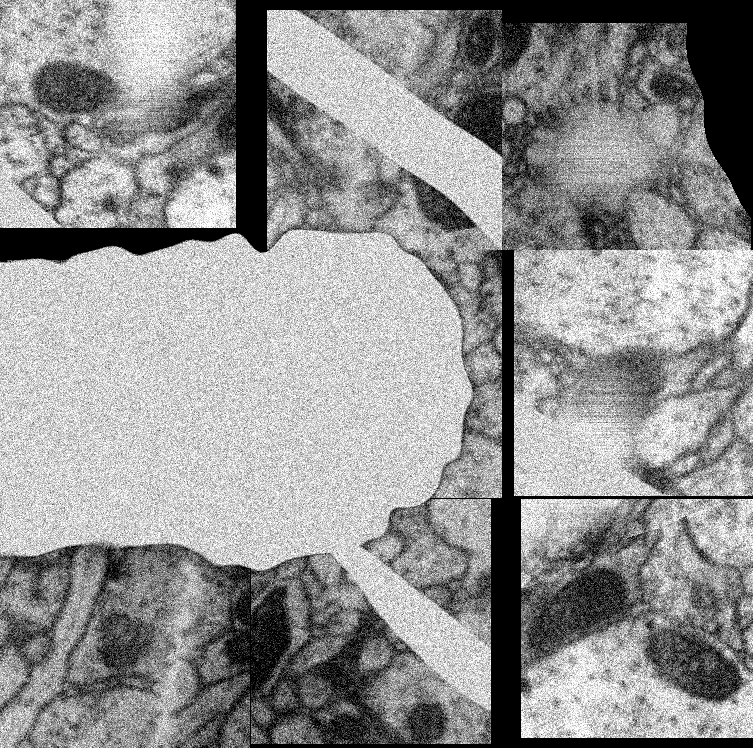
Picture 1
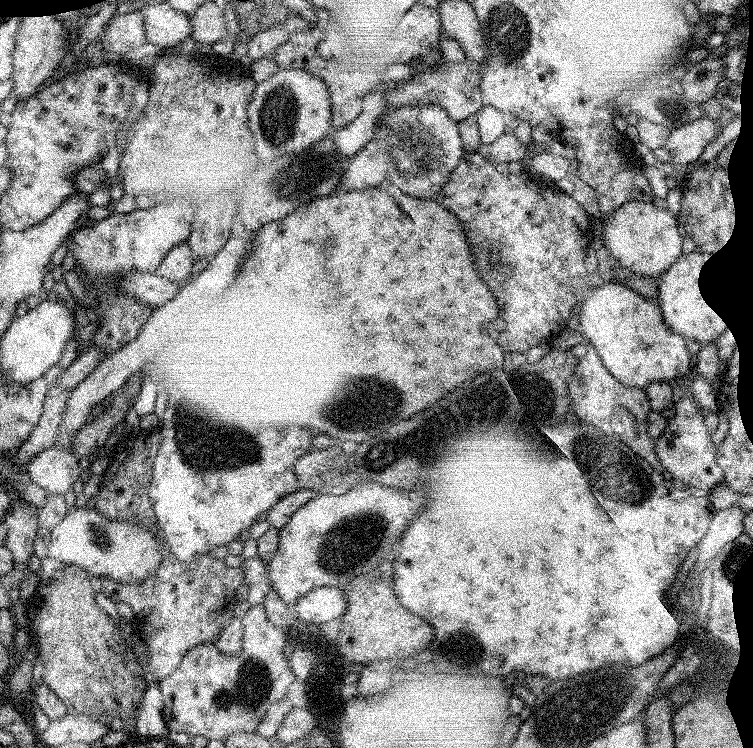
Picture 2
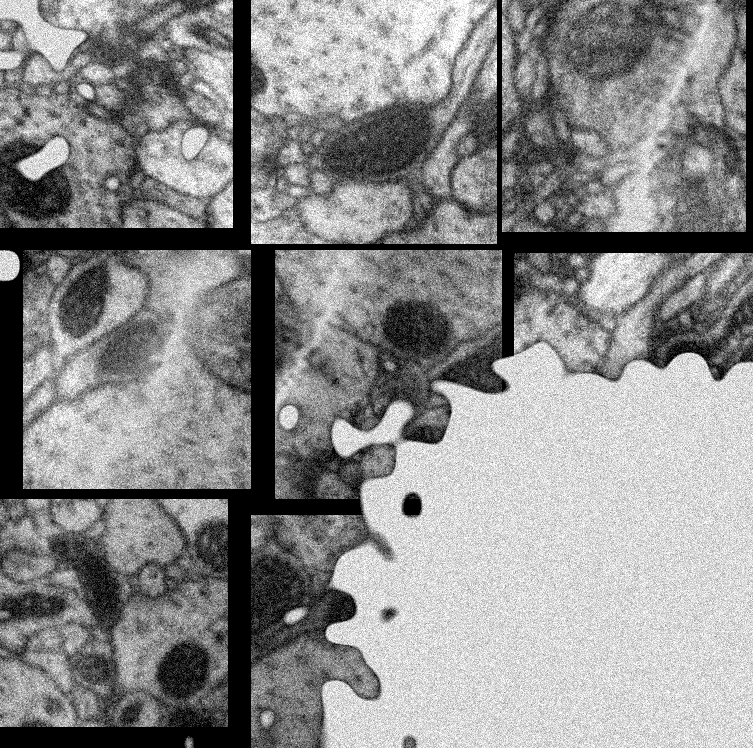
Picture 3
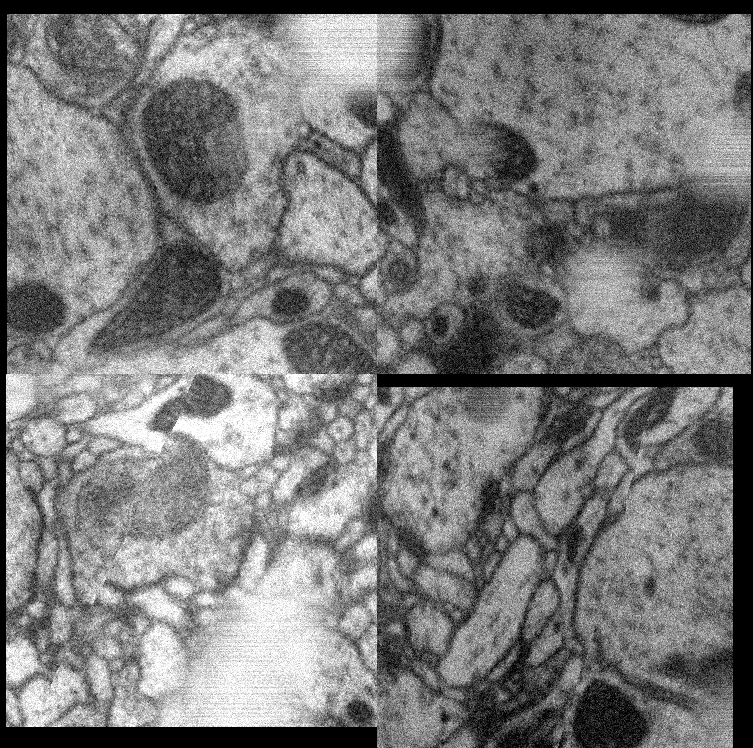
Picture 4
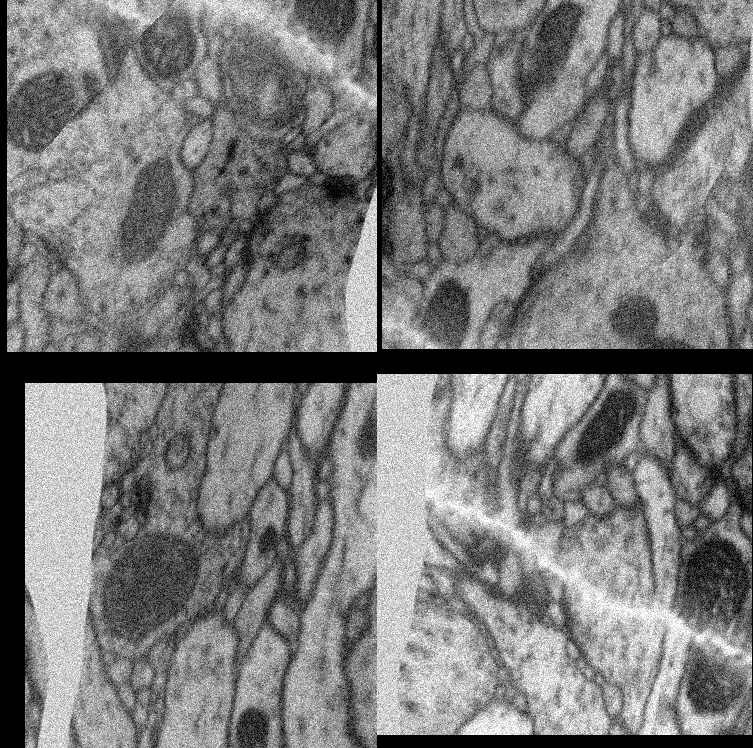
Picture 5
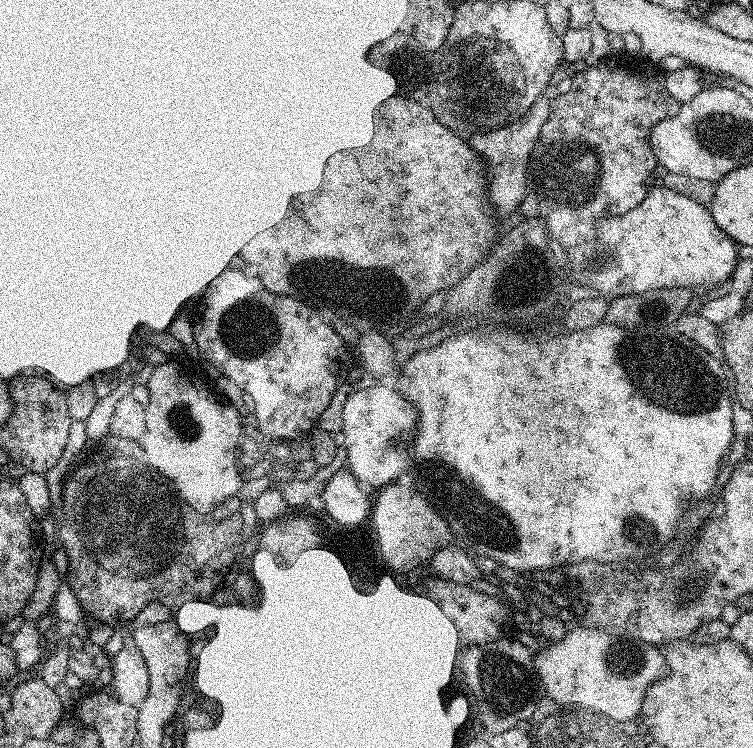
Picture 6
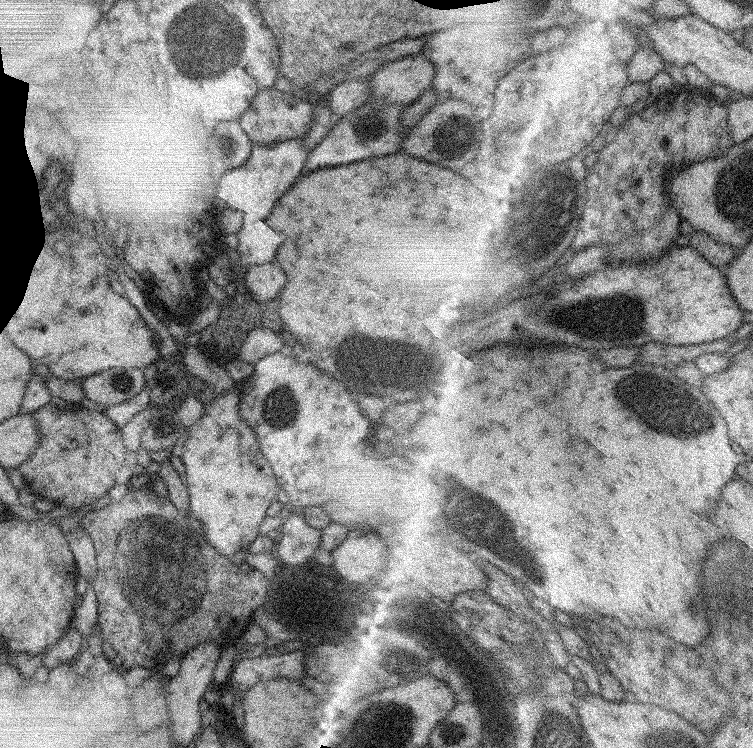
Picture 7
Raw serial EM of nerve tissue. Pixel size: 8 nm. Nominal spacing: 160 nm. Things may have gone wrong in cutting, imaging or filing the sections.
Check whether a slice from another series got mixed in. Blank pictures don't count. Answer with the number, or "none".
5

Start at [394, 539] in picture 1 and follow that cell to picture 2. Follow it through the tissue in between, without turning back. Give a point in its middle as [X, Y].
[324, 604]

